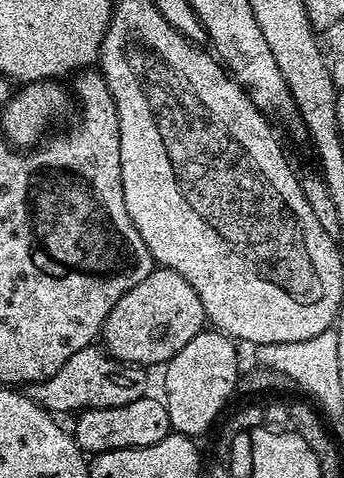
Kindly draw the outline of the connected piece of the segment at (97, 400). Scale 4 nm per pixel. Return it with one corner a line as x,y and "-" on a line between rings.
90,345
79,349
79,353
71,353
59,369
51,377
38,383
28,384
27,394
35,400
44,411
60,413
73,411
80,413
89,408
107,409
119,405
131,405
131,401
146,398
149,387
149,375
144,366
135,363
124,363
114,355
97,345

